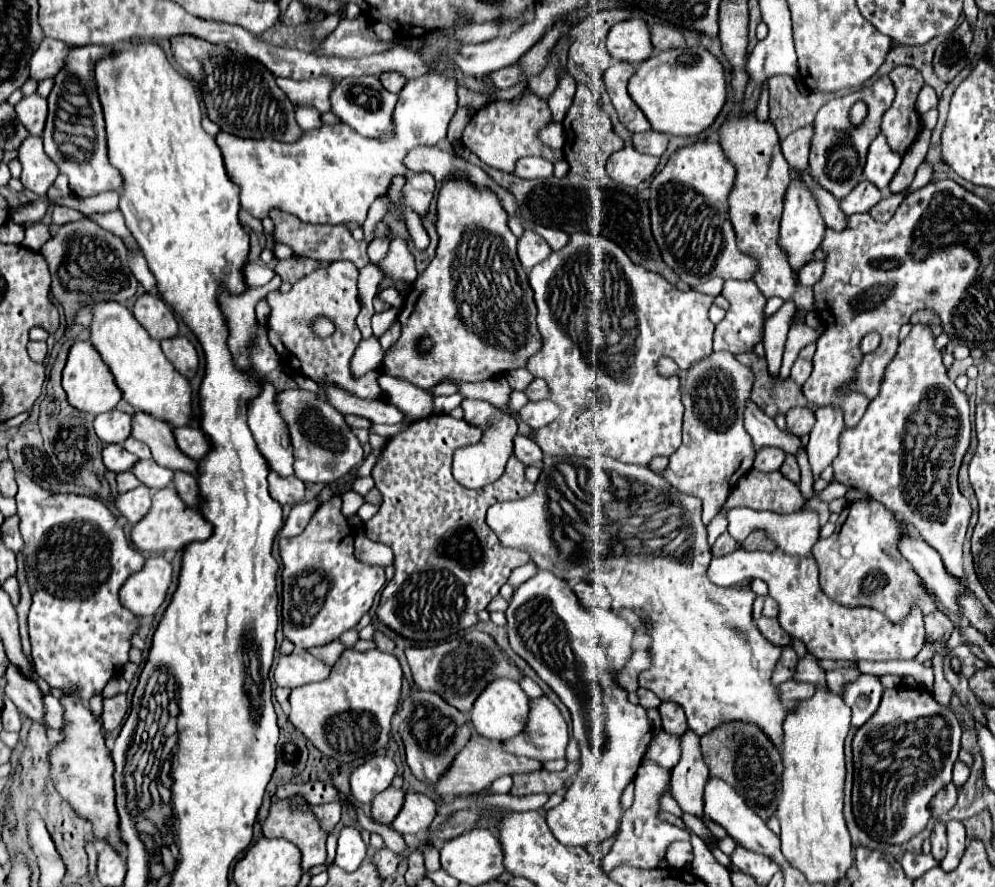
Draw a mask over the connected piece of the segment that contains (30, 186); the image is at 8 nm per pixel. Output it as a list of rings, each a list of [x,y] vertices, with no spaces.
[[[27,137],[25,143],[19,147],[19,161],[21,161],[21,183],[27,191],[45,197],[47,189],[53,185],[55,177],[59,175],[55,163],[45,155],[41,137]]]

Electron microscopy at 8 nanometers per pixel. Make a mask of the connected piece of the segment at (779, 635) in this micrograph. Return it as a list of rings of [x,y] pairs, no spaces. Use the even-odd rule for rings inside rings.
[[[761,617],[761,619],[757,621],[757,629],[759,629],[761,635],[763,635],[769,643],[773,643],[773,645],[779,645],[779,647],[791,645],[791,637],[781,629],[781,625],[779,625],[777,619]]]

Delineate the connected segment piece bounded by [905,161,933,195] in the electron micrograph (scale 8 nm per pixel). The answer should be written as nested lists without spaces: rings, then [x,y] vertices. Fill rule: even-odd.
[[[923,163],[919,169],[917,169],[917,175],[915,175],[915,179],[913,179],[913,183],[907,187],[907,191],[905,191],[905,195],[909,195],[909,193],[913,193],[915,189],[921,189],[921,187],[925,187],[929,181],[931,181],[931,177],[933,177],[933,165],[931,163]]]

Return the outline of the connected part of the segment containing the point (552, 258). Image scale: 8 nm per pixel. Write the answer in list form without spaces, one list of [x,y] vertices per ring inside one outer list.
[[[571,233],[569,243],[559,249],[553,251],[545,261],[541,261],[539,265],[535,265],[529,273],[529,285],[535,293],[535,305],[537,305],[537,325],[539,331],[545,339],[545,347],[535,353],[529,361],[527,361],[527,371],[533,377],[545,379],[551,391],[551,401],[559,405],[561,415],[537,429],[533,433],[533,441],[541,447],[543,453],[551,455],[551,457],[563,457],[563,455],[579,455],[579,457],[595,457],[595,455],[609,455],[613,459],[619,459],[623,463],[633,463],[633,465],[647,465],[655,455],[665,455],[669,457],[679,445],[681,445],[681,429],[683,429],[683,403],[681,403],[681,379],[679,377],[659,377],[655,371],[655,363],[661,357],[673,357],[675,363],[679,365],[681,371],[687,371],[693,363],[707,359],[709,353],[713,353],[713,331],[715,325],[709,319],[709,307],[713,305],[713,297],[705,295],[705,293],[697,293],[697,291],[679,291],[675,285],[671,285],[667,279],[663,279],[657,273],[651,273],[647,269],[643,269],[641,265],[635,265],[627,253],[611,239],[603,237],[603,235],[591,235],[591,233]]]

